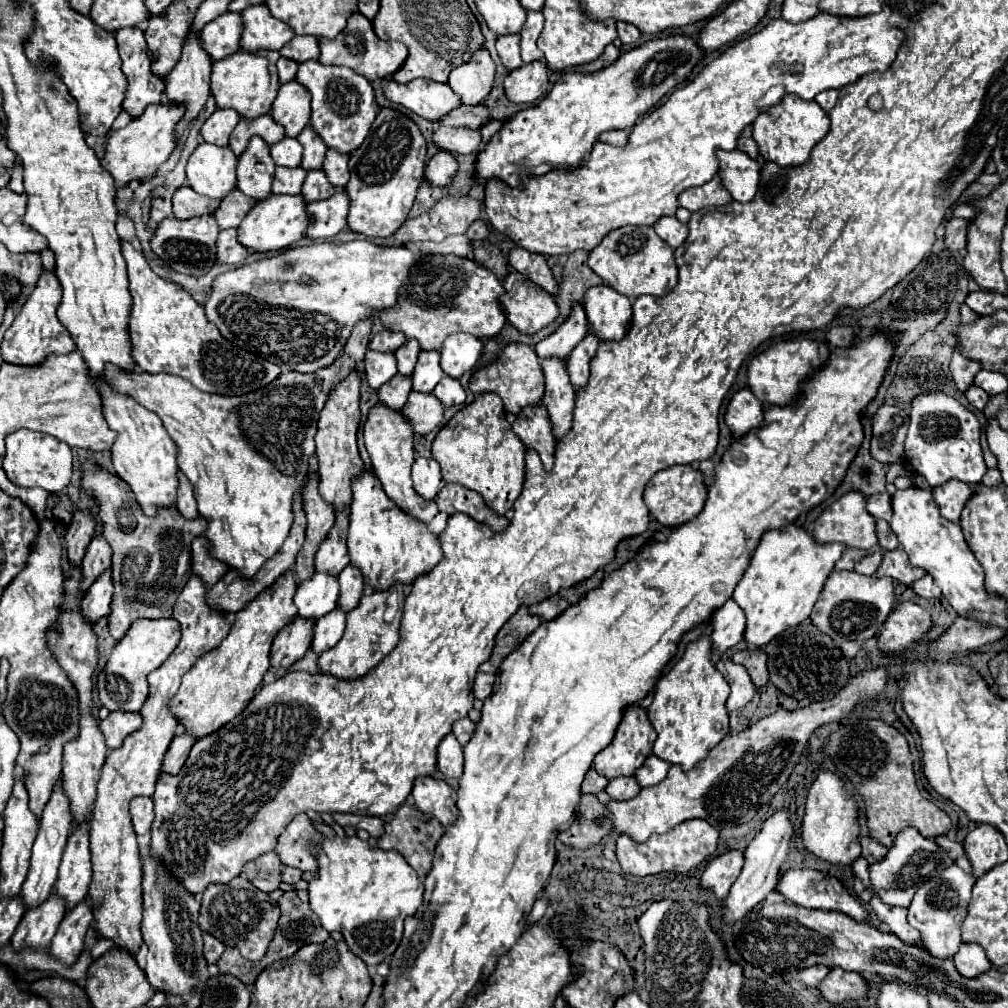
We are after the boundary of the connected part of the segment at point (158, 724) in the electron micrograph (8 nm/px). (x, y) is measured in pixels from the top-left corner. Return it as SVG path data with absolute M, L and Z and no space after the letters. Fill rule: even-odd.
M192 575L186 587L180 591L172 617L182 627L182 639L174 653L148 675L148 699L140 709L142 727L130 733L122 747L108 753L106 763L102 767L102 775L98 781L98 797L94 803L92 819L90 819L90 853L92 853L92 883L88 897L92 901L94 913L94 929L98 937L114 941L118 947L126 949L130 955L136 955L142 945L140 935L140 921L142 921L142 867L140 867L140 853L136 833L130 821L128 803L136 795L152 795L156 779L160 777L160 767L164 753L170 747L178 721L168 711L168 701L180 687L180 679L190 667L206 655L208 651L216 649L222 639L228 635L230 625L226 625L224 615L218 611L210 611L206 605L206 585L200 577Z

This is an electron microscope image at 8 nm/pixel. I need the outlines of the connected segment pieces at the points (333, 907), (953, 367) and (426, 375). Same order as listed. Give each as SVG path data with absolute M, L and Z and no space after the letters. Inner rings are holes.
M326 837L312 839L312 845L316 845L316 861L318 861L318 875L316 879L308 881L308 897L310 897L310 909L320 917L322 927L330 931L340 931L346 945L354 955L358 955L366 965L378 965L386 961L400 945L404 919L414 915L416 909L422 903L424 883L418 879L416 871L398 855L396 851L382 851L378 847L370 847L360 837Z
M954 351L952 361L950 361L950 373L952 373L954 383L956 383L956 387L958 387L960 391L966 391L966 389L972 385L974 377L976 377L976 373L978 373L980 369L982 369L982 367L980 367L978 361L966 359L966 357L962 357L958 351Z
M422 351L412 373L412 391L432 393L442 377L444 371L438 363L438 351Z

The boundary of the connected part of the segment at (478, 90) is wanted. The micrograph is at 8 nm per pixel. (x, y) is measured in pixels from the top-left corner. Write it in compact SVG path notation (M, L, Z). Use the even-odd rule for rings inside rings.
M480 47L472 59L450 73L448 85L460 95L462 105L480 105L494 83L494 61L490 53Z

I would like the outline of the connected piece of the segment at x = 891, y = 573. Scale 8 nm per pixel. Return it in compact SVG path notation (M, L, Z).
M894 549L894 551L886 551L882 565L876 571L878 577L892 577L904 585L912 585L914 581L918 581L920 577L926 575L924 569L914 567L908 561L908 555L902 549Z

